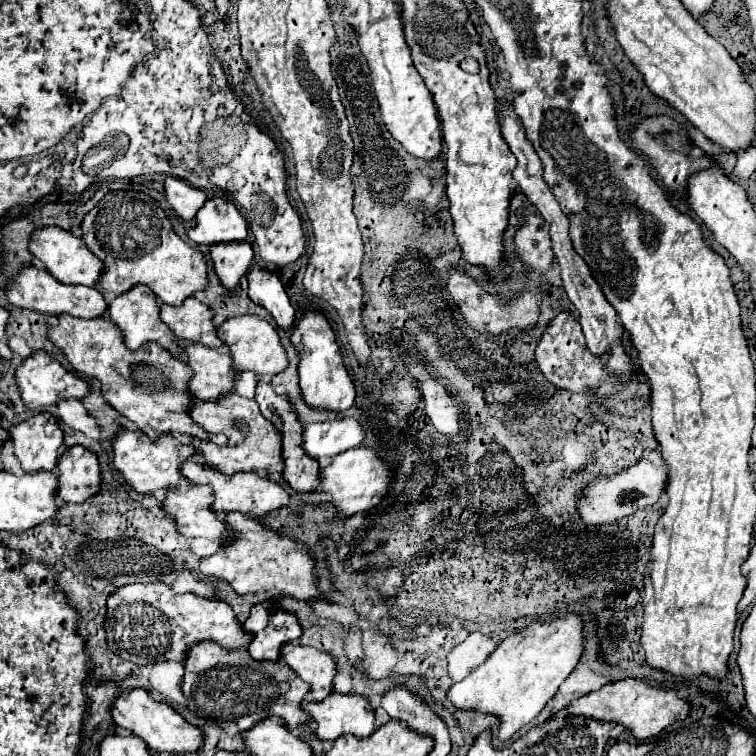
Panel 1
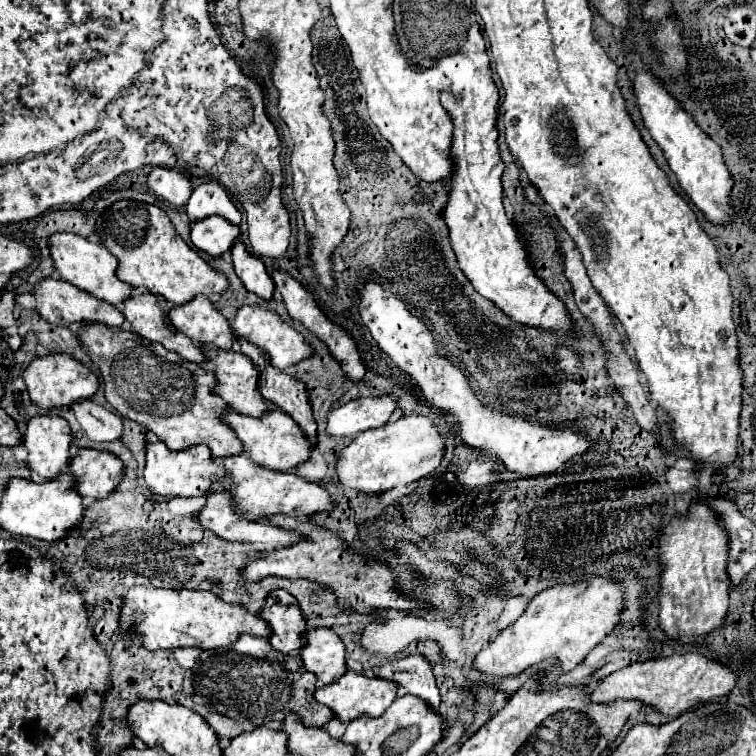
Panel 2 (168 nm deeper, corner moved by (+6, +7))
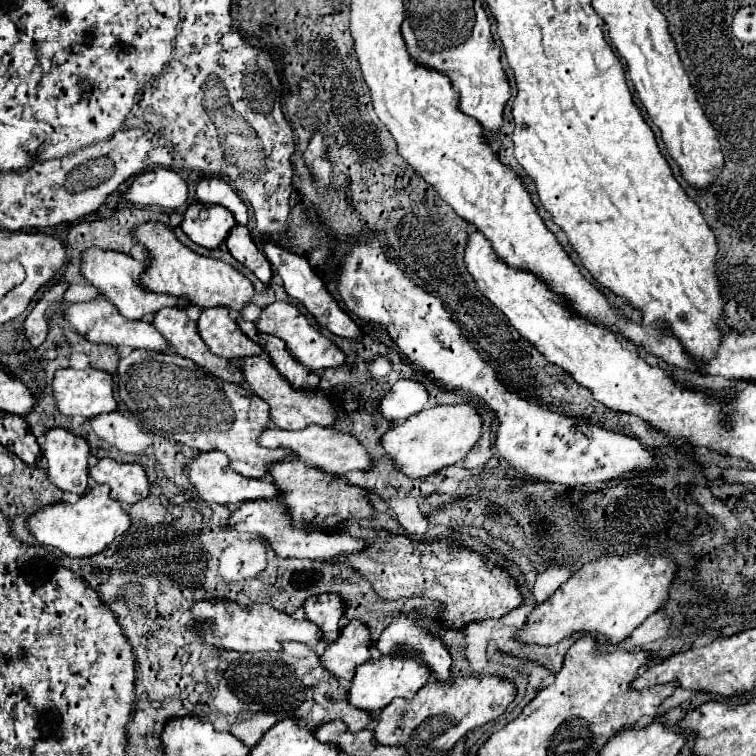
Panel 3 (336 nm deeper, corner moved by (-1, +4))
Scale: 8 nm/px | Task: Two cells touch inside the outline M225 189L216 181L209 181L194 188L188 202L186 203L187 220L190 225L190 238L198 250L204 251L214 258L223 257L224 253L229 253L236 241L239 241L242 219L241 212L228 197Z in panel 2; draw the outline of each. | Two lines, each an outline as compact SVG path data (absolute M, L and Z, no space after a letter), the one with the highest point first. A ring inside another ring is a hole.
M209 181L194 188L186 203L187 220L194 224L204 218L222 217L230 224L240 225L242 215L228 197L225 189L216 181Z
M222 217L204 218L191 224L190 229L194 246L217 259L229 253L241 235L239 225L230 224Z

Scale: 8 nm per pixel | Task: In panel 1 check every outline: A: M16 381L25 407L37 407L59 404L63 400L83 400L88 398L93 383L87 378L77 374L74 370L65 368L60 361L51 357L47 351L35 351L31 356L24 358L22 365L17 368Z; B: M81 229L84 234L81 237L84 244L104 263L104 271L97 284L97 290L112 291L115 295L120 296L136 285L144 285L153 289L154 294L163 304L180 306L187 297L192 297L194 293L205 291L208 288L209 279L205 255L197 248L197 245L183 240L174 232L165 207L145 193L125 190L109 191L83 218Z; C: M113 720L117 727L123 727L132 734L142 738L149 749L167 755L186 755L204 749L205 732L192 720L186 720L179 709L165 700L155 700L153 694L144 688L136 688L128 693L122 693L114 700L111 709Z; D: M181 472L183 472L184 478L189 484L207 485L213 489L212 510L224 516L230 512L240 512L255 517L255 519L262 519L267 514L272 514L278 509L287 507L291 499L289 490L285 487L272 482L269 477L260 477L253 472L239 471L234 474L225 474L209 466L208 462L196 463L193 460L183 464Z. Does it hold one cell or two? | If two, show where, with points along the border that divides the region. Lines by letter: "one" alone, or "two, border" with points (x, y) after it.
A: one
B: one
C: one
D: one

